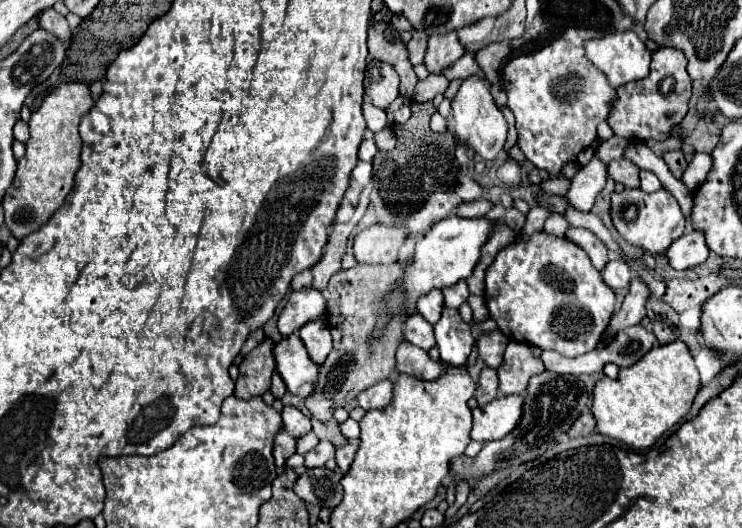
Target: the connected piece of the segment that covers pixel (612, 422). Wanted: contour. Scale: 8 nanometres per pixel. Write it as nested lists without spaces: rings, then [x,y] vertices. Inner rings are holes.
[[[674,341],[656,345],[632,367],[620,369],[618,379],[604,377],[596,383],[592,401],[592,413],[598,421],[596,429],[598,433],[620,439],[636,449],[648,449],[662,435],[672,433],[680,425],[700,387],[700,375],[686,343]]]

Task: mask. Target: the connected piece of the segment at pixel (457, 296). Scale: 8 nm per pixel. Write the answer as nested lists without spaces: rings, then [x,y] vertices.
[[[458,281],[456,285],[442,289],[442,293],[444,293],[444,303],[446,303],[446,307],[454,307],[454,309],[458,309],[458,307],[460,307],[464,301],[468,301],[468,297],[470,297],[470,291],[468,291],[466,281]]]

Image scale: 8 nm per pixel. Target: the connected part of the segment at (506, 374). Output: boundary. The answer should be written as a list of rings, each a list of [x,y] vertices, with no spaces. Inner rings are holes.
[[[510,341],[504,363],[498,367],[500,395],[522,395],[530,377],[540,375],[542,371],[544,363],[530,351],[526,343]]]

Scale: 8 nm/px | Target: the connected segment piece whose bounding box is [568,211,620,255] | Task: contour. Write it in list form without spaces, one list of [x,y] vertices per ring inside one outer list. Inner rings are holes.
[[[572,211],[572,213],[568,213],[568,223],[572,227],[582,227],[582,229],[592,231],[600,241],[604,241],[608,245],[610,251],[614,251],[614,253],[620,255],[620,249],[618,249],[616,241],[612,239],[612,235],[608,233],[608,229],[602,225],[602,221],[594,213],[578,213],[578,211]]]

